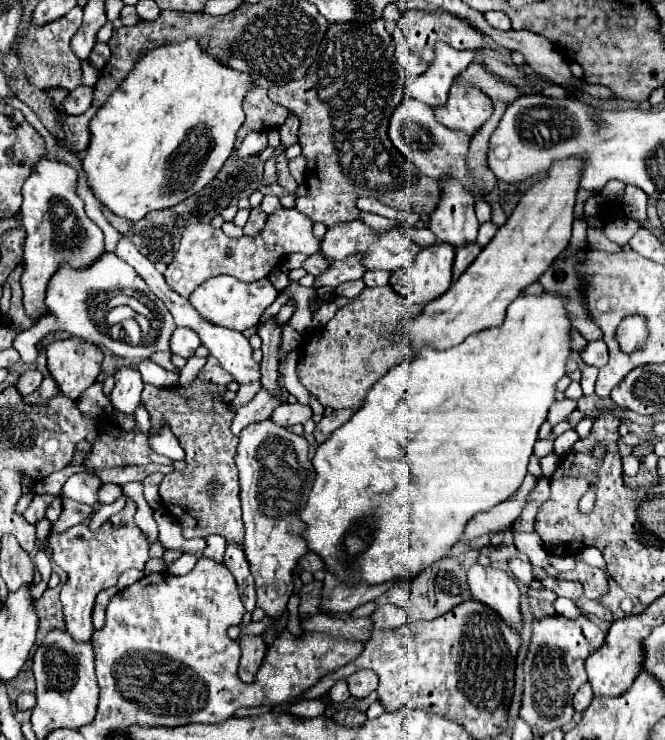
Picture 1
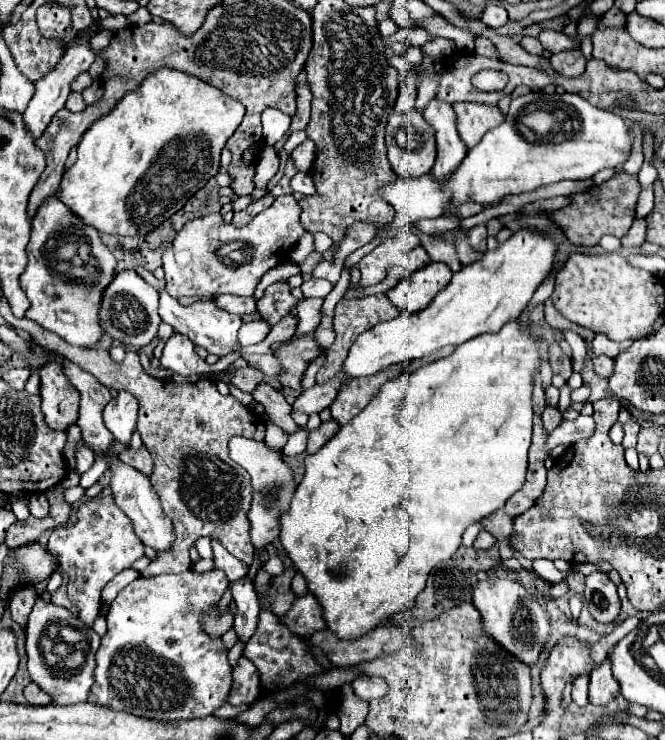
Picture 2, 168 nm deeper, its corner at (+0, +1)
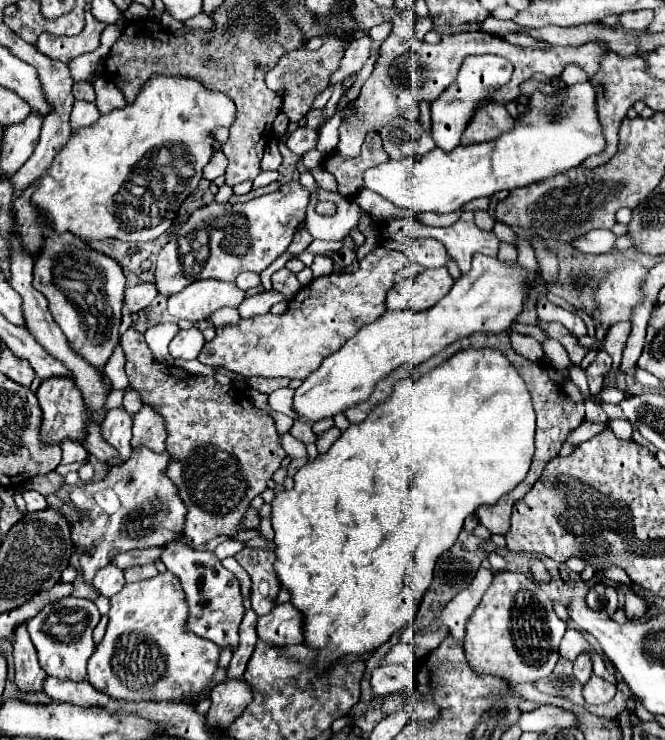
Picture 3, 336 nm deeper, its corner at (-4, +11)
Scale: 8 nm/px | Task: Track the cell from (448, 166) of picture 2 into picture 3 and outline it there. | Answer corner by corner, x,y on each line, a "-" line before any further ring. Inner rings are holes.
498,56
468,58
460,68
458,80
450,88
446,88
446,92
442,92
438,100
432,102
432,138
436,146
442,148
444,152
452,152
460,144
460,136
478,102
488,100
488,94
494,88
504,86
510,80
510,76
512,76
512,64
506,58
498,58

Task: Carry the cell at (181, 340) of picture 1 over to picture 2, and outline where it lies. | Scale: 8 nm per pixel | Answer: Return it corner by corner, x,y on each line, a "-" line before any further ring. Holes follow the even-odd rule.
174,334
172,338
166,340
164,352
162,352
162,366
182,374
182,376
192,376
192,374
206,374
209,372
220,372
226,370
237,358
236,352
229,353
225,357
219,359
215,364
206,364
194,350
194,344
182,336
182,334

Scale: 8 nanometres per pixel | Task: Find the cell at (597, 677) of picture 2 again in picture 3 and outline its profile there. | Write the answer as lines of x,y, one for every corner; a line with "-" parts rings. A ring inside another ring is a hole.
592,674
588,684
584,686
584,700
586,704
606,704
614,698
616,684

